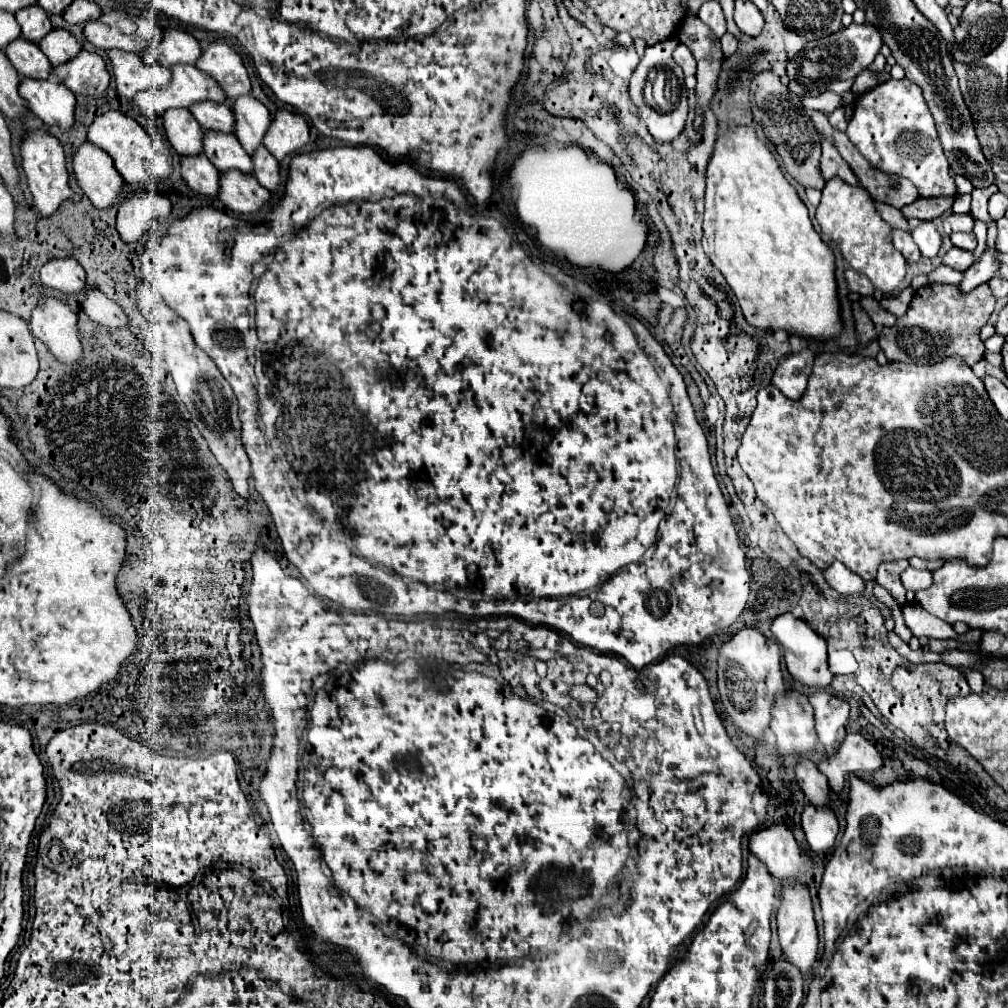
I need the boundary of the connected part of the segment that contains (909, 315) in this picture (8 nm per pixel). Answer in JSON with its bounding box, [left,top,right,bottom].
[877,283,995,365]

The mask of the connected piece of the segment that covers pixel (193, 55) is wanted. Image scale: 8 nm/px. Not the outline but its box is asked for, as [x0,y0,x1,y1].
[143,29,201,69]

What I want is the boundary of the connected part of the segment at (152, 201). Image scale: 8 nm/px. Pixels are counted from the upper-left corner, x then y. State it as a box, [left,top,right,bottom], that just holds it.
[117,191,171,243]

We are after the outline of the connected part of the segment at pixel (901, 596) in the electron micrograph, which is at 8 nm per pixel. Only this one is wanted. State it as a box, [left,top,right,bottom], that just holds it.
[877,559,909,605]

